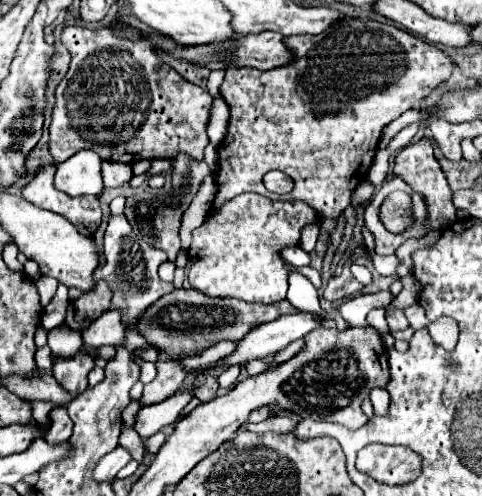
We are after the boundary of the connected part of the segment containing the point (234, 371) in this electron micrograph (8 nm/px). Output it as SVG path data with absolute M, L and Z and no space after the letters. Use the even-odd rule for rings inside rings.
M239 366L227 368L227 370L219 376L219 386L221 386L221 388L231 388L231 386L237 382L237 376L239 376Z

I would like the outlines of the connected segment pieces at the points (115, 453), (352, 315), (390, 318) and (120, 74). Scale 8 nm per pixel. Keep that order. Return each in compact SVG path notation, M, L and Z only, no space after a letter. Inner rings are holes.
M117 446L115 450L111 450L109 454L105 454L101 458L101 462L97 464L95 472L93 472L93 480L113 480L115 474L129 462L133 460L133 456L129 454L129 450L125 446Z
M377 292L377 294L359 294L353 300L347 300L339 306L341 316L349 324L365 324L365 316L373 308L385 308L393 300L391 292Z
M401 310L391 312L391 314L387 314L385 318L387 318L387 324L389 324L391 332L397 332L397 330L405 330L405 328L409 328L409 322L407 322L407 318L405 318L405 314L403 314Z
M65 26L61 32L61 42L71 53L71 64L65 78L57 86L55 106L51 112L49 152L55 164L65 162L83 148L97 152L103 156L103 160L117 160L123 164L133 164L143 158L175 158L181 152L191 160L201 162L203 150L209 144L209 136L205 132L213 102L209 92L197 84L191 84L173 68L163 68L161 56L147 42L131 42L127 38L119 38L111 28L103 28L101 32L105 32L103 38L97 36L97 30L85 30L81 26ZM119 62L125 66L123 70L111 68ZM153 62L157 62L161 70L153 70Z

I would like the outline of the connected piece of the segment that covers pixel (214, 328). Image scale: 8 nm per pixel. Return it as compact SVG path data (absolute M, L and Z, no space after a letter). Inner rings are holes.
M179 288L161 296L161 300L157 300L157 304L145 312L145 320L141 320L141 332L149 336L149 344L157 346L161 352L167 352L171 358L197 356L221 340L237 342L253 328L273 322L283 314L297 314L297 308L287 300L277 304L257 304L237 298L213 298L195 288Z

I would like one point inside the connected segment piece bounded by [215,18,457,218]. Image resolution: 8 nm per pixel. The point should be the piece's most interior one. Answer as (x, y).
(318, 118)

